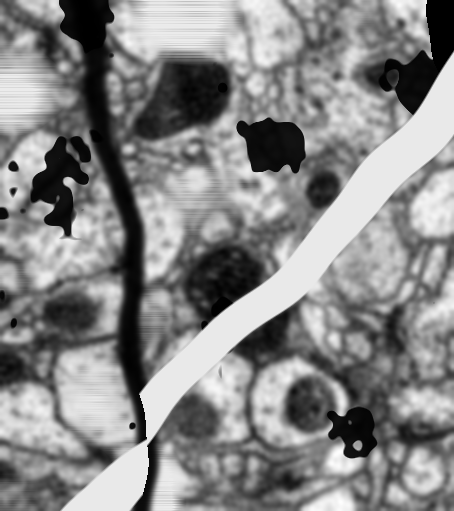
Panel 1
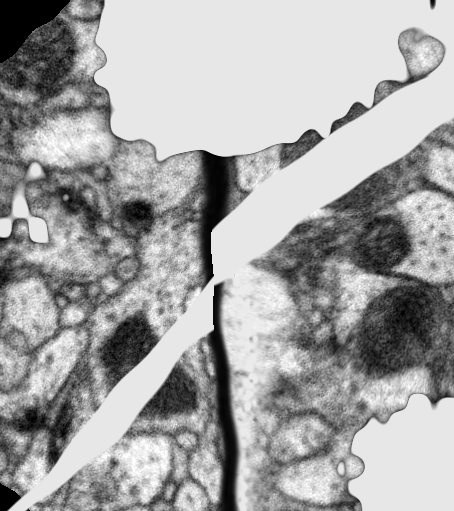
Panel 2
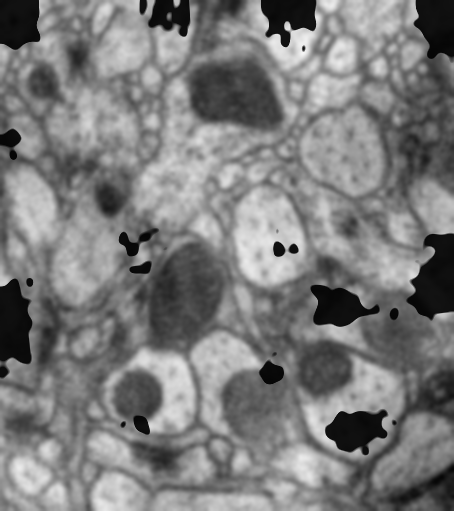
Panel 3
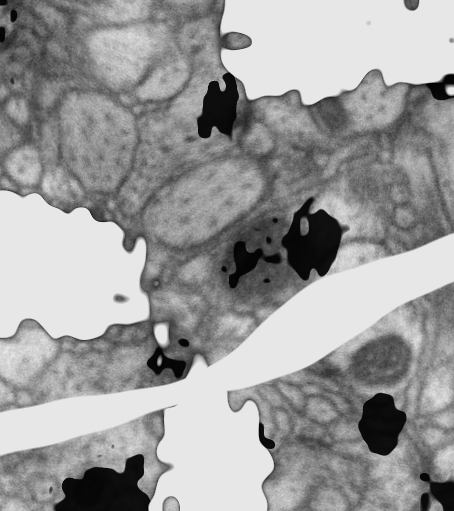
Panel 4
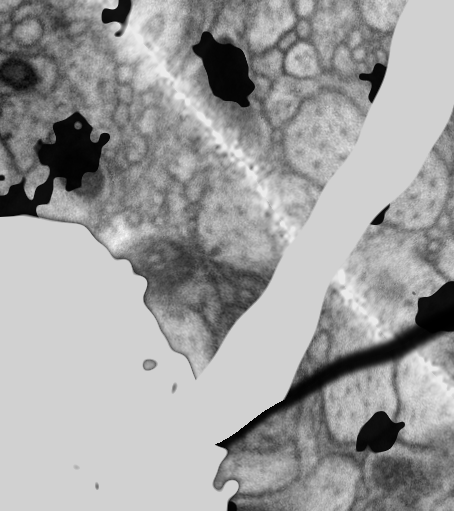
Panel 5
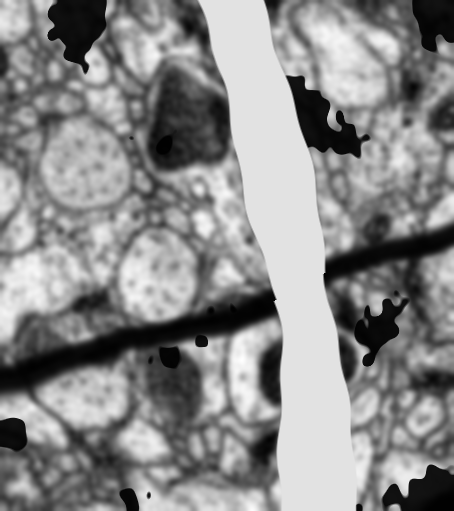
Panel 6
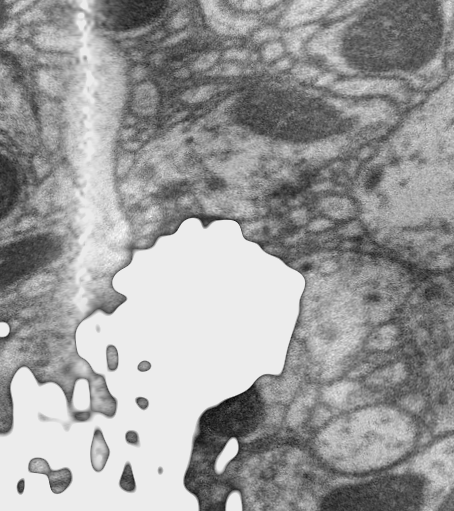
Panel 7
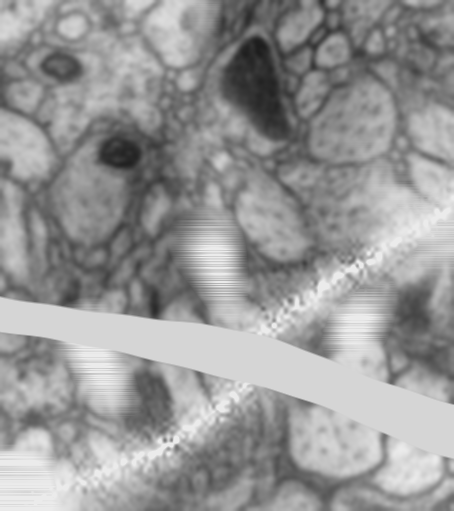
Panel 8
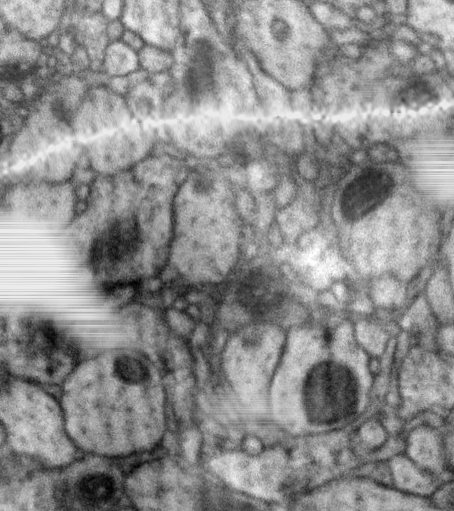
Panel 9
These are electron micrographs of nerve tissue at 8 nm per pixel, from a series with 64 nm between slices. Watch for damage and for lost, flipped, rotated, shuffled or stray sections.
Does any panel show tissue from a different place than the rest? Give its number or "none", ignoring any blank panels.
7

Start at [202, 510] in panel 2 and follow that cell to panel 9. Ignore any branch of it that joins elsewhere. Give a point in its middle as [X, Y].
[121, 61]

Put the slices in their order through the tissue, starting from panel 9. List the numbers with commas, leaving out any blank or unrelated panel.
9, 5, 8, 4, 1, 6, 3, 2

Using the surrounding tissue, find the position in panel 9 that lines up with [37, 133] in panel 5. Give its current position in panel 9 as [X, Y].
[410, 151]

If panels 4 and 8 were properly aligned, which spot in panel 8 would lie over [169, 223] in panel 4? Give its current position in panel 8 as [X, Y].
[261, 201]

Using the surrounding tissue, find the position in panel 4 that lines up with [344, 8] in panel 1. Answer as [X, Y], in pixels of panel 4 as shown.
[18, 467]

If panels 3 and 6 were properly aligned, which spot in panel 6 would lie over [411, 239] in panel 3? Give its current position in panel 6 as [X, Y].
[15, 243]

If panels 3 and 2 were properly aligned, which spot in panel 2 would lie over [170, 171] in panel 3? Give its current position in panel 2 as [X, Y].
[162, 268]

